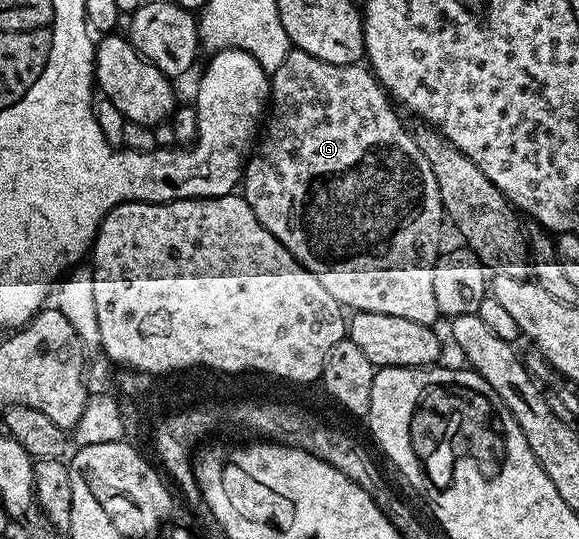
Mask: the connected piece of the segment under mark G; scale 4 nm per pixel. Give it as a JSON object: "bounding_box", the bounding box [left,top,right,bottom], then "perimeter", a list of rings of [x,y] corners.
{"bounding_box":[240,48,444,327],"perimeter":[[[291,48],[284,63],[280,63],[278,70],[270,77],[270,100],[268,116],[264,121],[264,132],[246,162],[244,180],[241,182],[240,189],[262,226],[305,269],[312,271],[312,275],[316,275],[316,279],[327,289],[328,295],[332,295],[332,299],[336,299],[343,308],[355,312],[399,316],[402,319],[432,327],[440,319],[440,311],[436,307],[433,294],[432,271],[435,269],[441,250],[442,221],[444,225],[442,200],[432,167],[428,167],[428,159],[424,159],[420,147],[414,142],[408,129],[406,133],[401,119],[394,114],[393,108],[395,109],[395,106],[386,90],[379,85],[378,78],[365,64],[333,65],[308,55],[303,49]]]}

